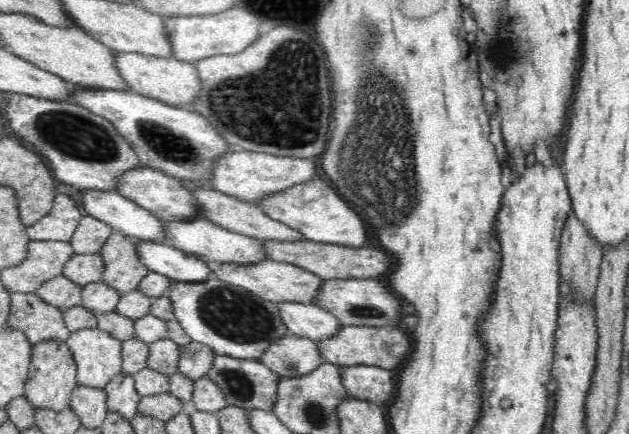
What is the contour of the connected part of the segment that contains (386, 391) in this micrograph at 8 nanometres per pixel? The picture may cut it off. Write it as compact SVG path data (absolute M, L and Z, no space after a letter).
M341 366L341 382L350 396L383 406L393 402L395 376L378 366Z

